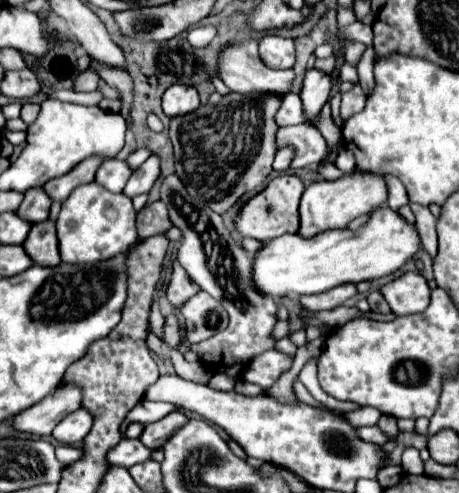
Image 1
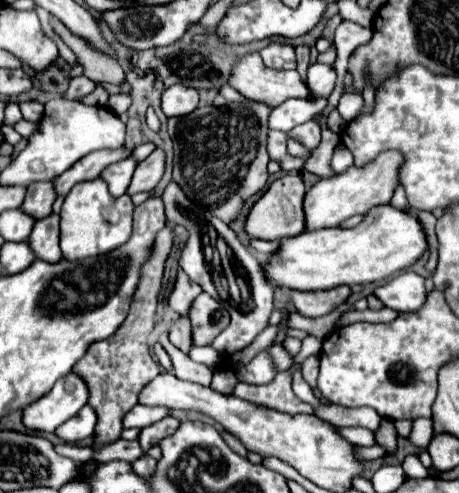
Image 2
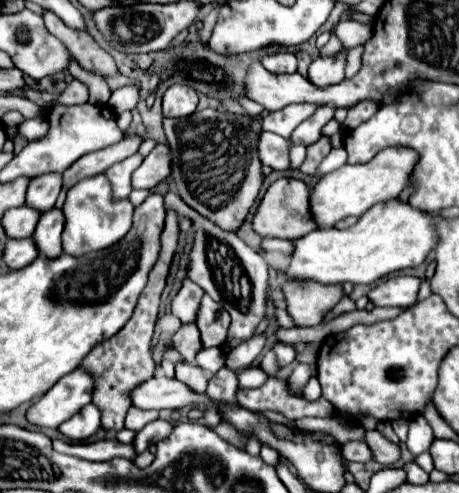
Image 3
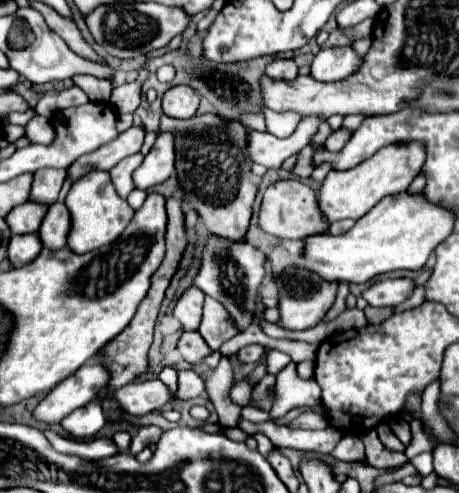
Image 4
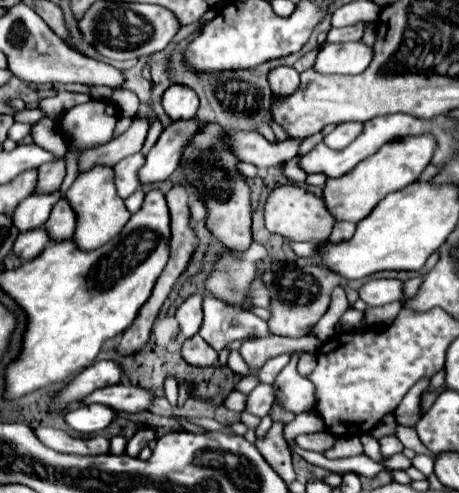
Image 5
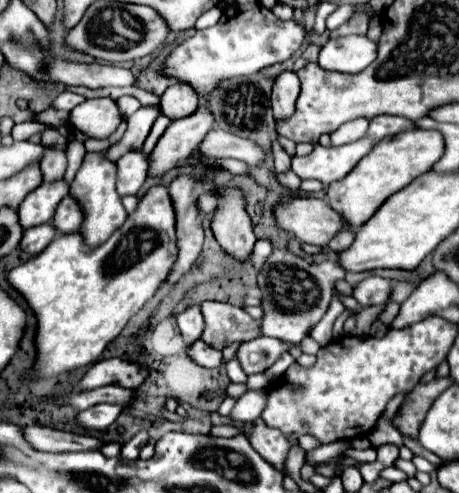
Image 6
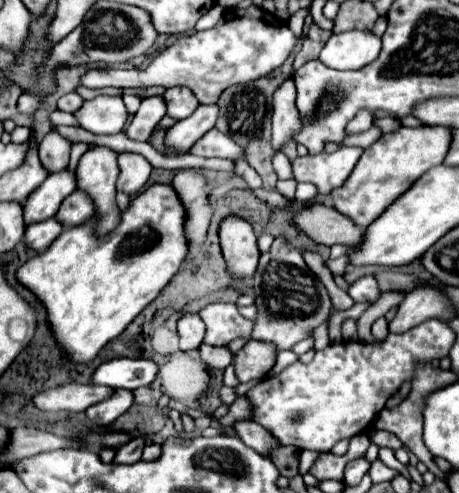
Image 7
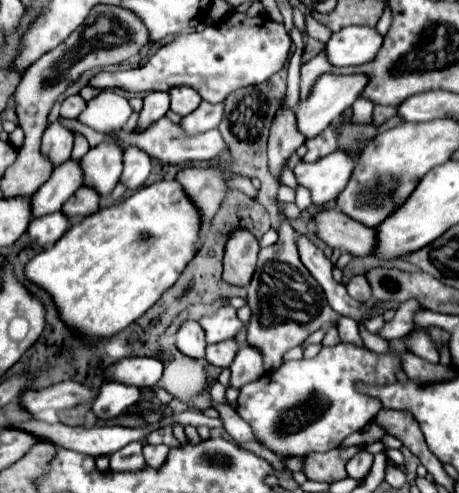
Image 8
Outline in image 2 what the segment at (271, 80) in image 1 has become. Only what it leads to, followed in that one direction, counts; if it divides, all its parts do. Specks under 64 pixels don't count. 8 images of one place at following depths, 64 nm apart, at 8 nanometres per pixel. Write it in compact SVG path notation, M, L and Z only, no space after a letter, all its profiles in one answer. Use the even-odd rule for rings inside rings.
M258 52L248 54L236 64L230 84L248 100L262 102L270 108L280 106L288 98L312 98L312 92L296 70L270 70Z

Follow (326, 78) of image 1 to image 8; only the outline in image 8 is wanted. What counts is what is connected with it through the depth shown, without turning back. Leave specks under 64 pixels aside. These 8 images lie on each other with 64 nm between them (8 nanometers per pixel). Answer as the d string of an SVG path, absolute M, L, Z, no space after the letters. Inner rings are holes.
M348 26L328 40L328 60L336 66L358 66L376 56L382 36L372 26Z

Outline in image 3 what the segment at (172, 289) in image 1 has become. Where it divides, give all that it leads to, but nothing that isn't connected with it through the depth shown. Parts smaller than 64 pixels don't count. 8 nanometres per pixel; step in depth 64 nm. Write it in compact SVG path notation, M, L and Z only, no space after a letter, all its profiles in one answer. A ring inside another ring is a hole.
M186 278L182 288L180 288L180 292L172 300L172 314L176 318L180 318L184 324L196 322L202 296L204 296L204 290L198 284L194 284L192 280Z

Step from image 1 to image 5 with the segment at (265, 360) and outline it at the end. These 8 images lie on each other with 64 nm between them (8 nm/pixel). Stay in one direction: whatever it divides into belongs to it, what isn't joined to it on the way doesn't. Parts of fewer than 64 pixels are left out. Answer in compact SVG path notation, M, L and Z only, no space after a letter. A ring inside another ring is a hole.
M230 392L228 398L224 400L224 408L234 410L234 412L240 412L244 408L244 404L246 404L246 396L240 392Z

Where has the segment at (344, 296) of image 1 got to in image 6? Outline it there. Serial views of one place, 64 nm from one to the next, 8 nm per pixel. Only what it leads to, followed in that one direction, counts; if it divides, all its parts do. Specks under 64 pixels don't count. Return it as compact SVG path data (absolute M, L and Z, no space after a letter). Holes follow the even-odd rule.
M272 250L266 258L260 274L258 288L262 290L262 336L272 336L288 344L298 344L310 334L310 330L326 314L336 280L344 278L344 268L336 260L324 260L322 264L312 264L290 250Z

